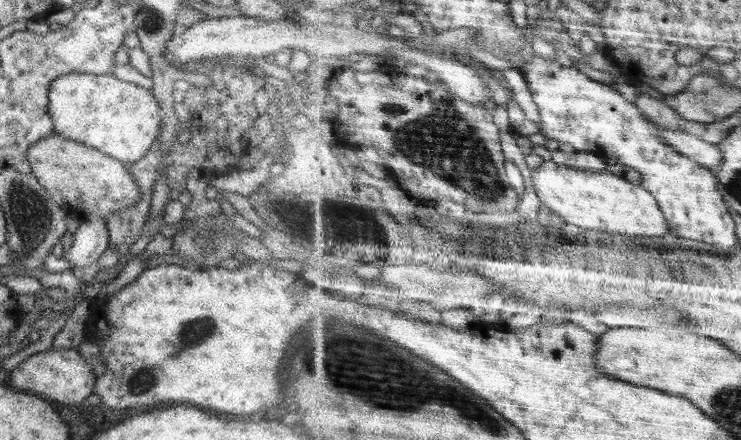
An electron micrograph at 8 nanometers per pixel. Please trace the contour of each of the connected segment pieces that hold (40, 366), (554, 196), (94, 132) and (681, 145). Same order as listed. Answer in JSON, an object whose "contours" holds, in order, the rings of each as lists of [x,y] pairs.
{"contours":[[[[79,347],[58,350],[51,348],[31,355],[11,370],[10,384],[15,390],[38,392],[38,396],[44,396],[50,402],[74,405],[93,393],[97,378],[92,367],[84,361]]],[[[546,161],[540,168],[535,170],[533,176],[534,186],[544,205],[548,206],[563,216],[569,227],[579,229],[597,229],[611,233],[620,233],[628,237],[652,236],[665,237],[671,234],[671,226],[662,210],[655,194],[639,183],[630,182],[610,170],[593,172],[591,170],[579,170],[570,166],[560,166],[557,162]]],[[[70,73],[56,77],[49,82],[47,107],[54,135],[62,135],[68,140],[85,144],[125,164],[139,161],[151,149],[162,126],[163,113],[153,95],[153,89],[120,80],[112,74]]],[[[662,127],[659,130],[659,135],[665,142],[670,142],[671,146],[681,150],[682,154],[694,158],[696,162],[703,163],[704,166],[718,168],[723,163],[724,153],[720,150],[719,145],[702,140],[696,135],[671,128]]]]}

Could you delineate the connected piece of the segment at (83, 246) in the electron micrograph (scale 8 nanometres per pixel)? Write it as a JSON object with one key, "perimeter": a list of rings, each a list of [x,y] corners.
{"perimeter":[[[99,218],[81,222],[72,235],[72,247],[64,252],[64,259],[70,263],[71,270],[96,264],[96,260],[109,248],[107,223]]]}

